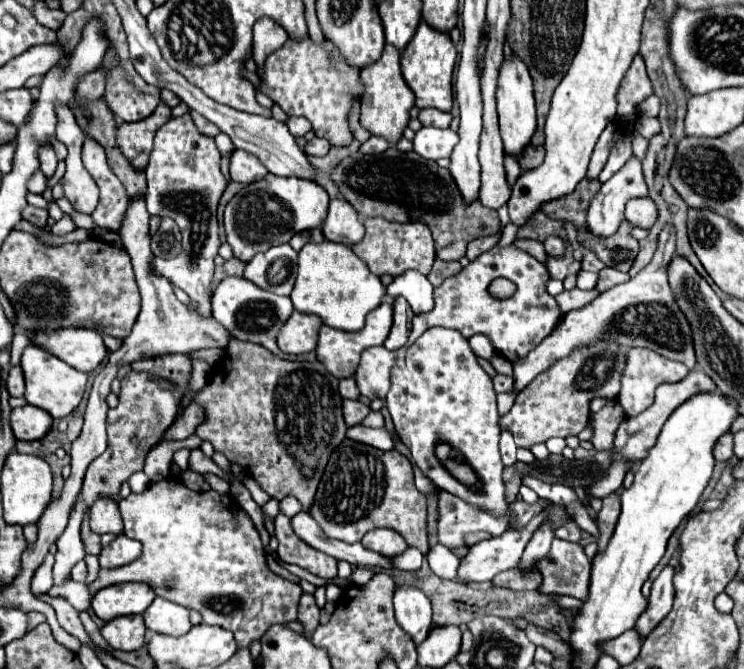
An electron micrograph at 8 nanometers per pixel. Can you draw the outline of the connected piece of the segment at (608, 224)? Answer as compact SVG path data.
M631 156L625 166L615 172L599 190L595 196L595 202L589 206L589 228L597 236L611 236L617 232L625 204L631 198L647 196L647 184L643 180L641 160L637 156Z

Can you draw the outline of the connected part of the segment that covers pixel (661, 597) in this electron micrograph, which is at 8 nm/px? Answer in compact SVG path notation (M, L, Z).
M671 564L665 566L665 570L657 576L657 580L651 586L651 598L647 604L647 610L639 616L637 620L637 630L639 634L645 638L647 632L651 632L651 628L655 624L659 624L659 620L663 620L663 616L667 616L667 612L671 610L673 598L675 598L675 586L673 586L673 576L675 576L675 568Z

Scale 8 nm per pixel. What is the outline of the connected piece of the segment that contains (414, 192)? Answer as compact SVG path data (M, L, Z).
M389 148L383 154L377 156L363 156L363 154L353 154L345 158L335 170L333 170L333 180L339 186L339 192L347 198L347 202L363 216L383 216L389 222L423 222L429 226L435 238L435 252L437 258L441 260L459 260L465 254L465 246L483 236L493 236L501 232L501 222L497 216L497 210L485 208L479 200L465 202L463 196L459 194L459 188L455 186L455 180L451 178L451 172L447 168L437 166L433 160L421 158L417 152L399 152L397 148Z

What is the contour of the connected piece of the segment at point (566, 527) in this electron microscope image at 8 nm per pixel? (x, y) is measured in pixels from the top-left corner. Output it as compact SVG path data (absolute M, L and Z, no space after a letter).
M567 520L565 524L561 524L555 532L557 538L563 538L563 540L569 540L569 542L579 542L581 540L581 528L577 526L575 520Z

